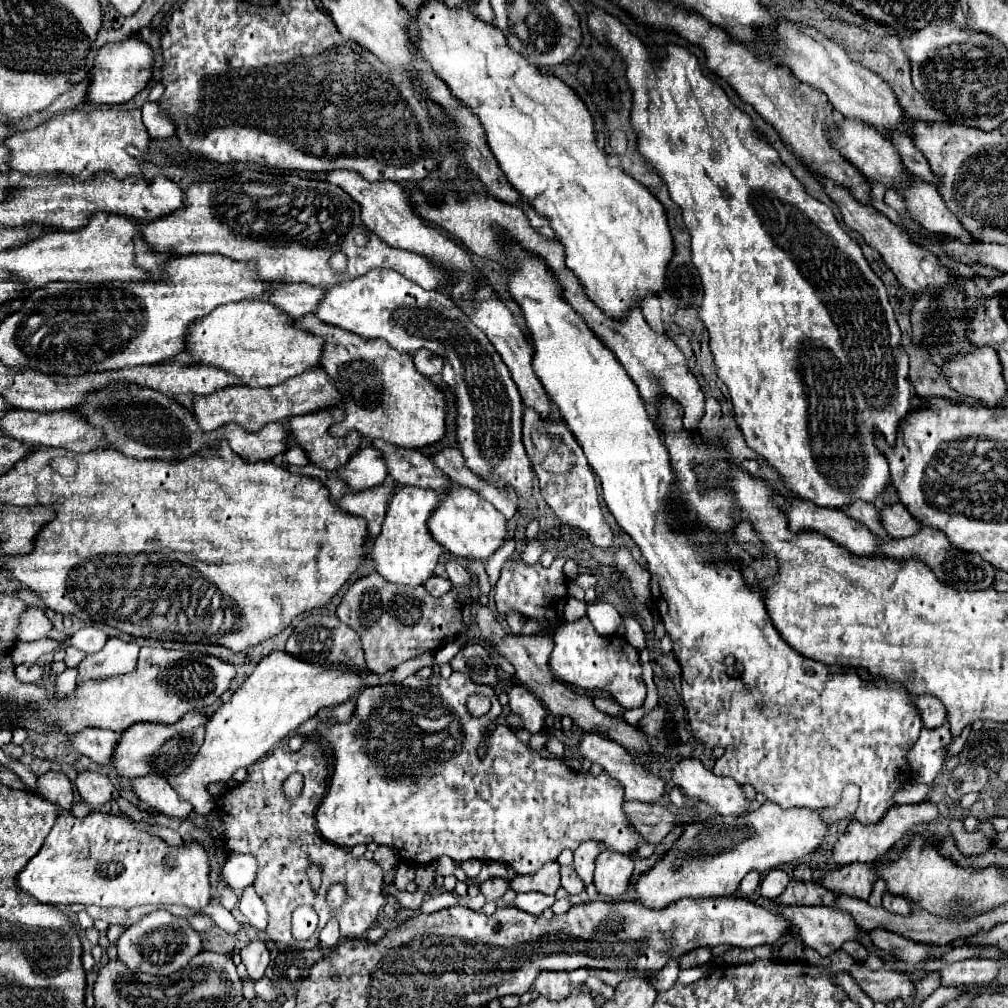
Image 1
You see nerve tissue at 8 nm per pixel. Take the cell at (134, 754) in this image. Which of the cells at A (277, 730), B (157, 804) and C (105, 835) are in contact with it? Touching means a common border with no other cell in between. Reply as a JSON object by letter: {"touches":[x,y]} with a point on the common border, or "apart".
{"A":{"touches":[196,754]},"B":{"touches":[150,774]},"C":"apart"}

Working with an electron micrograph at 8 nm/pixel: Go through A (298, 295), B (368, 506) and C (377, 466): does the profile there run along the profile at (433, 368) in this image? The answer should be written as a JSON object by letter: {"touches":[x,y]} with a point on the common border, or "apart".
{"A":"apart","B":"apart","C":"apart"}

